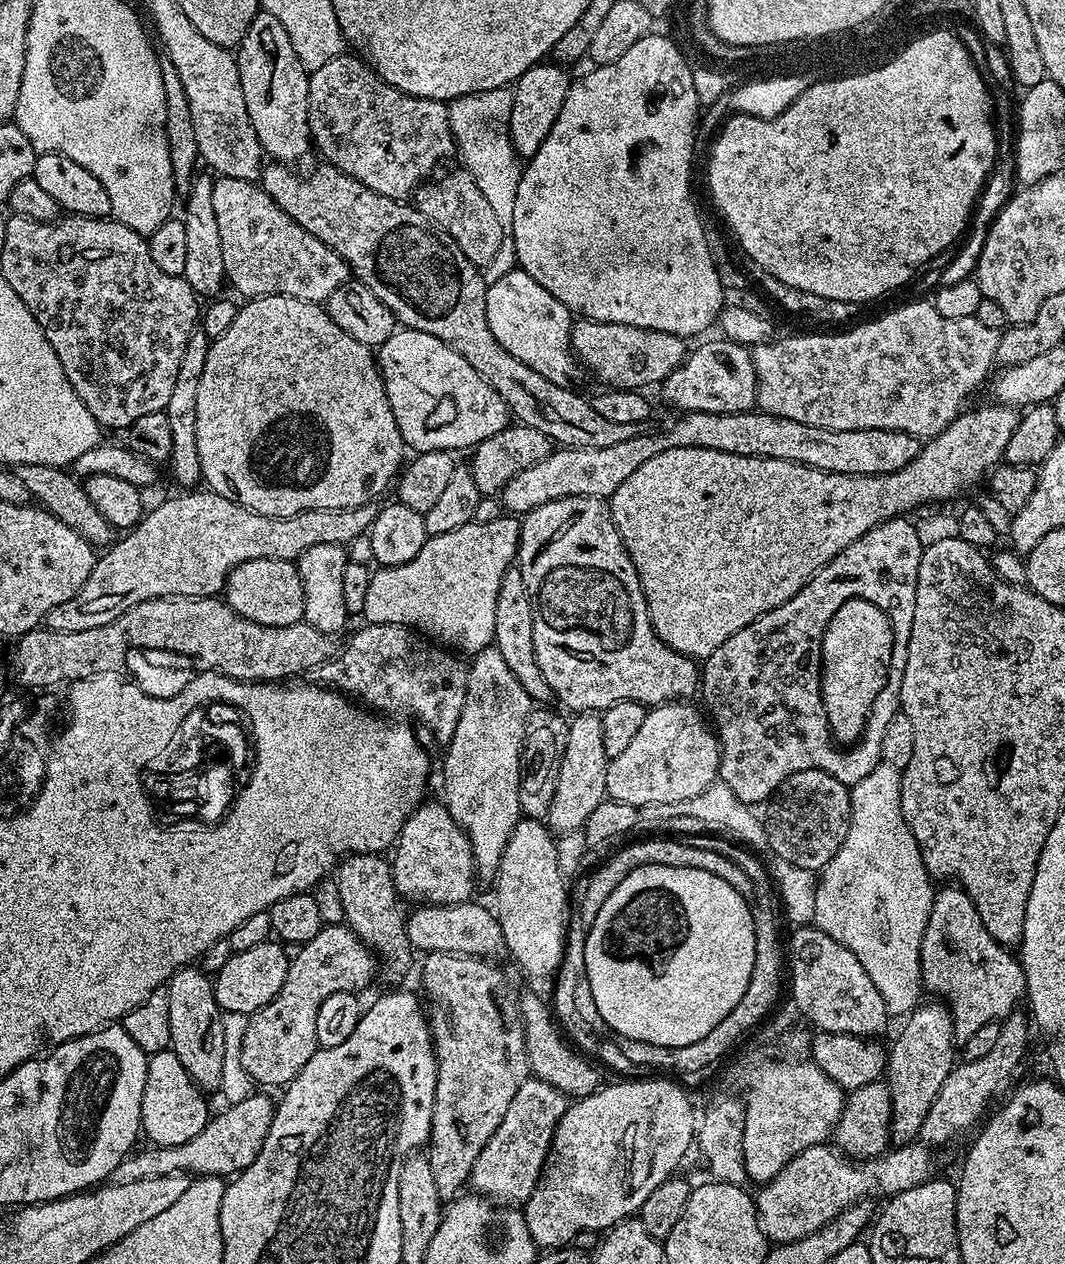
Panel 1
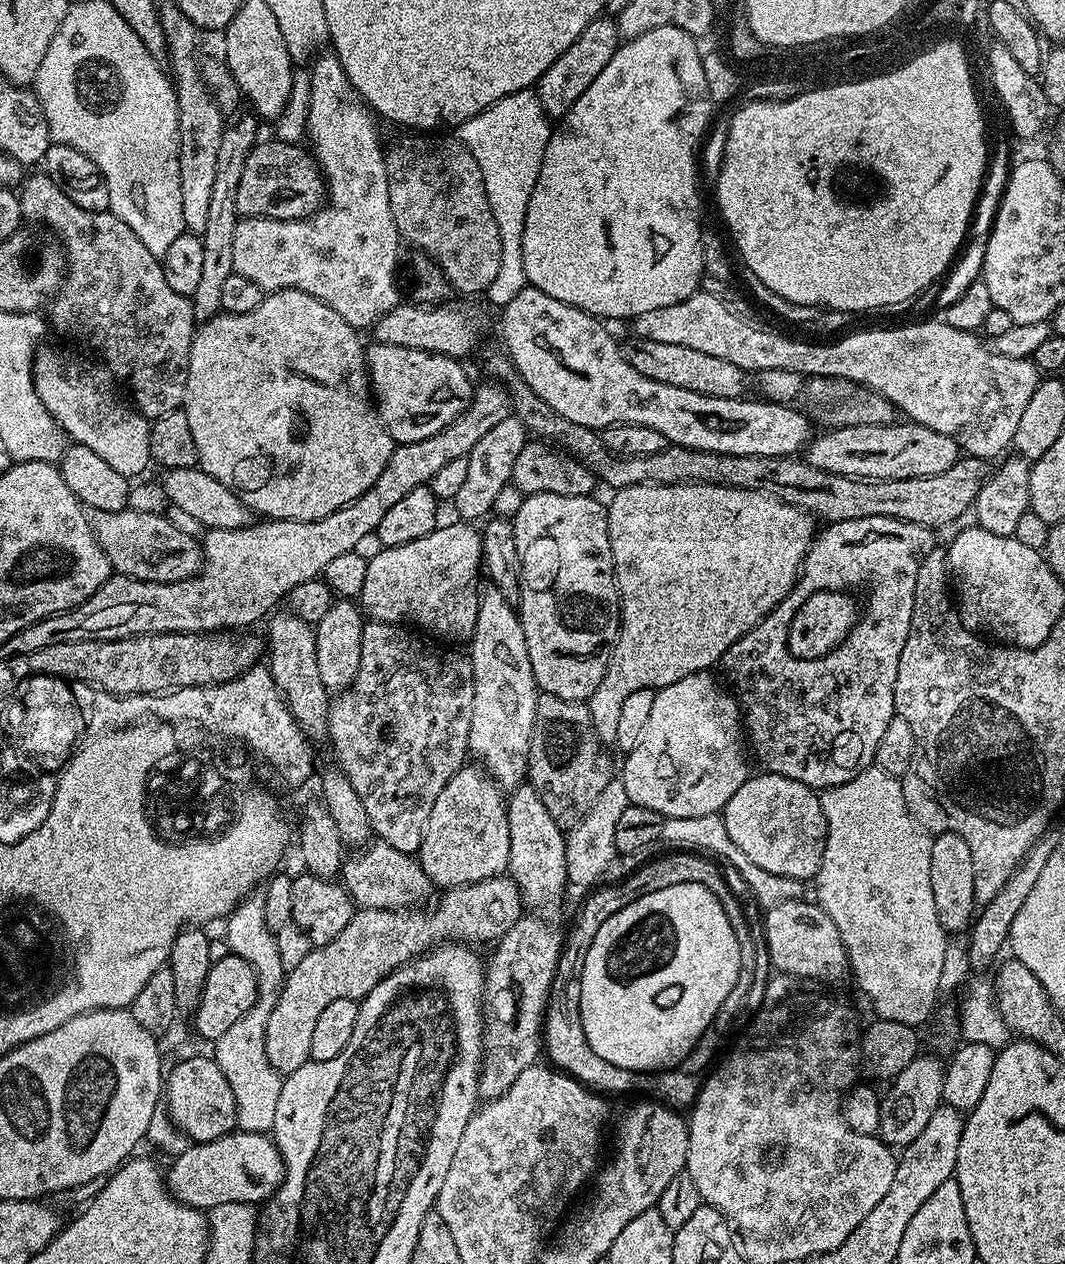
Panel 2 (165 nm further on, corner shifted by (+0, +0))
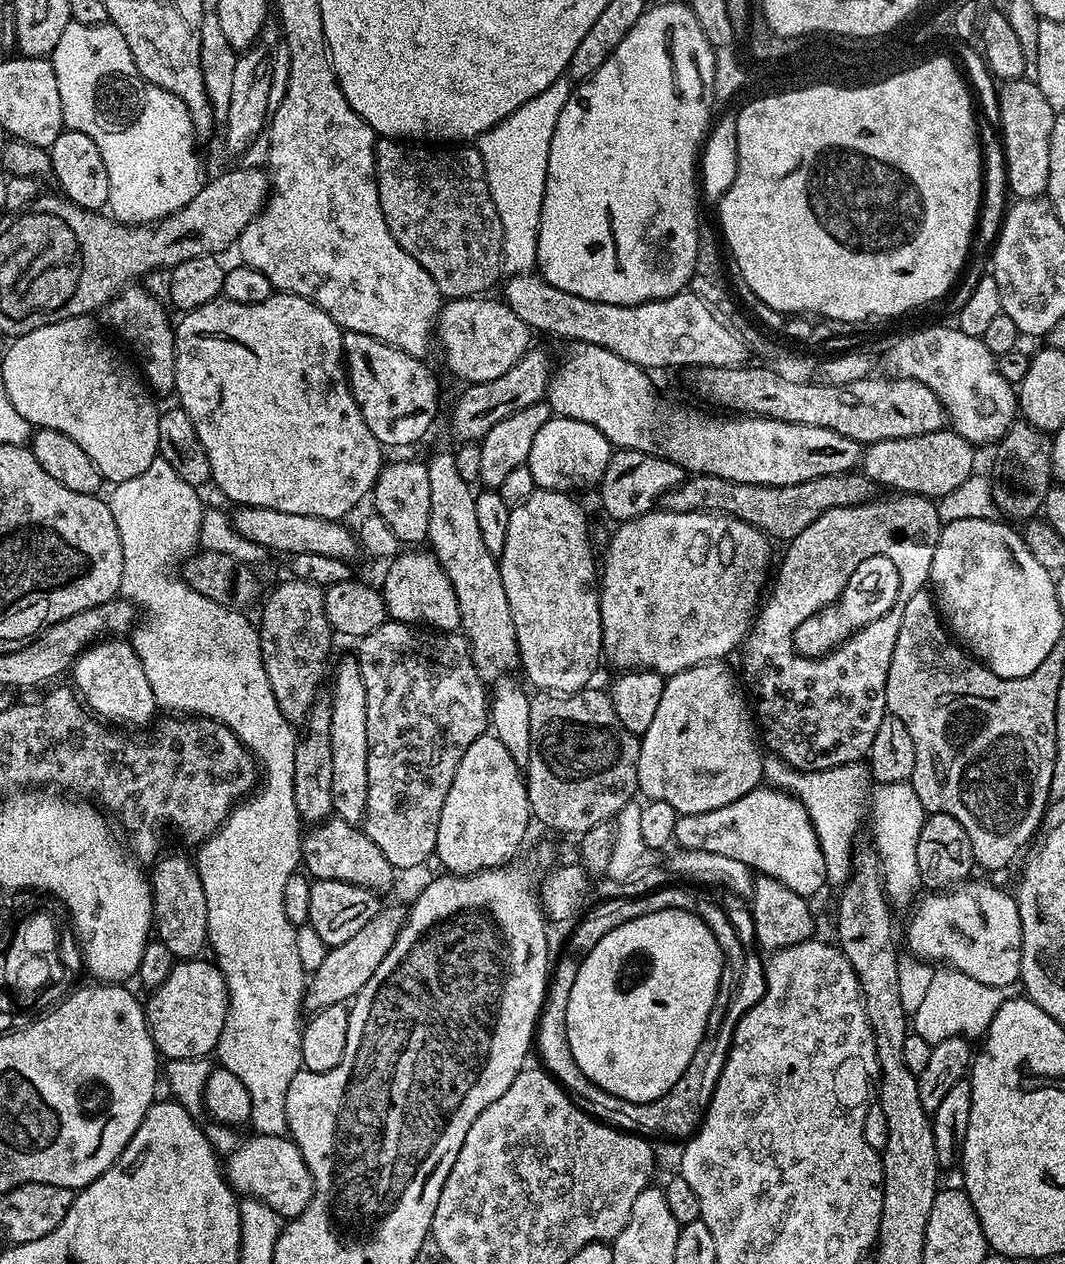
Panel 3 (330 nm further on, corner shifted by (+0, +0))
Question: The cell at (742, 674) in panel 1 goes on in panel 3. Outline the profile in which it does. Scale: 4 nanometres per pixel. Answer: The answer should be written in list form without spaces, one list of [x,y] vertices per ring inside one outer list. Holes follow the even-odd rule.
[[[888,494],[885,500],[877,498],[867,504],[826,510],[826,514],[814,518],[814,522],[810,522],[810,526],[806,526],[802,534],[787,541],[785,548],[788,549],[785,550],[784,557],[780,560],[780,569],[776,572],[777,597],[770,597],[768,605],[766,600],[759,609],[750,639],[742,648],[742,680],[754,709],[755,723],[762,733],[763,743],[768,743],[772,747],[771,751],[796,771],[817,772],[843,764],[854,764],[867,757],[874,742],[874,734],[878,734],[878,726],[882,726],[882,718],[888,712],[886,674],[890,674],[894,642],[898,642],[898,630],[902,627],[902,610],[906,610],[906,602],[910,602],[913,594],[918,594],[929,583],[930,562],[934,562],[934,550],[938,546],[941,527],[940,509],[929,497]],[[874,555],[885,555],[892,559],[900,571],[901,586],[894,606],[882,618],[858,630],[839,648],[824,656],[812,659],[796,653],[792,648],[792,612],[809,614],[822,611],[828,604],[834,603],[858,564]]]

